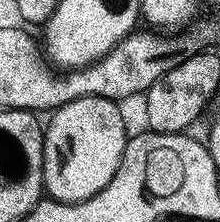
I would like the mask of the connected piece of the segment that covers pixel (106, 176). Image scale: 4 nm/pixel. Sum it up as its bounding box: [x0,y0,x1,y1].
[43,97,127,203]

